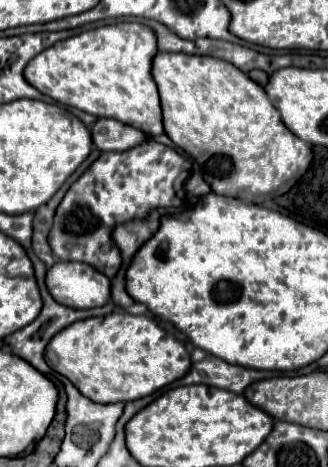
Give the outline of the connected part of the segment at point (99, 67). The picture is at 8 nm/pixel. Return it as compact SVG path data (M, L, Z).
M116 23L116 25L104 25L92 31L84 31L76 37L54 43L54 47L42 51L40 55L36 55L36 59L32 59L32 63L28 63L24 75L30 85L34 85L40 93L52 97L58 103L76 107L96 117L118 119L155 137L164 133L160 95L152 77L152 59L156 55L158 55L156 35L148 25Z

